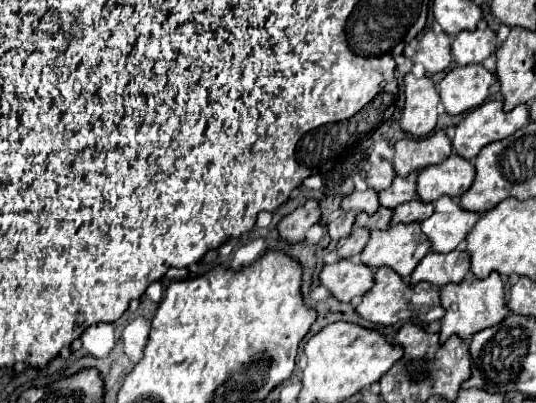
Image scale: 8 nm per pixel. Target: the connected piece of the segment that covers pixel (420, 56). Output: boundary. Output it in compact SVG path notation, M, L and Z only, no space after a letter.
M443 30L425 32L417 42L413 62L421 62L427 74L445 70L451 62L451 38Z

